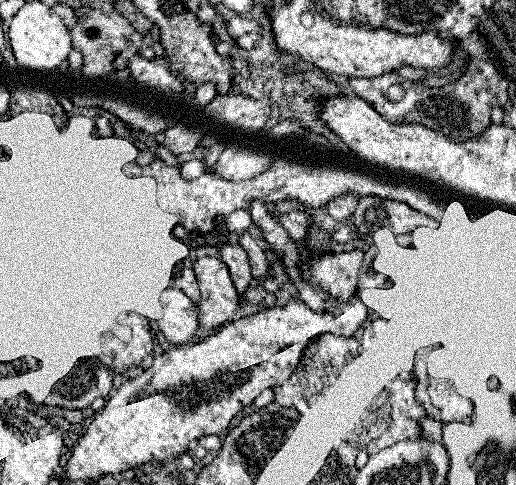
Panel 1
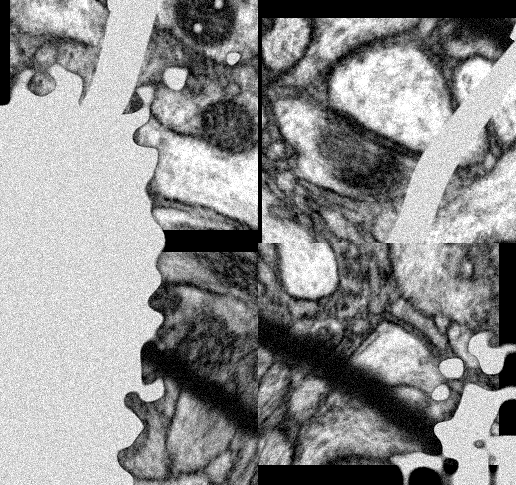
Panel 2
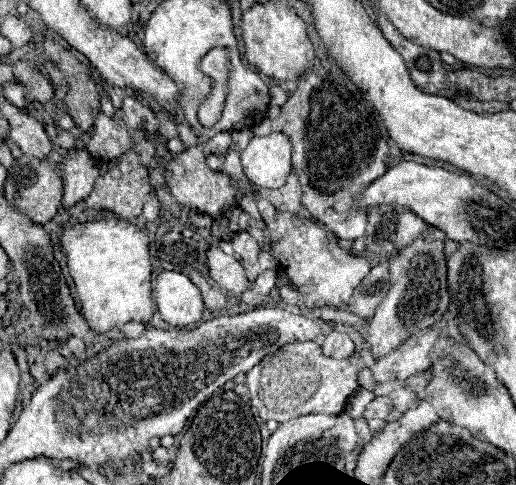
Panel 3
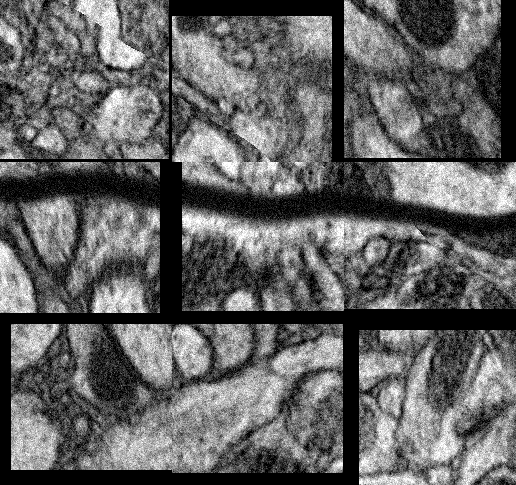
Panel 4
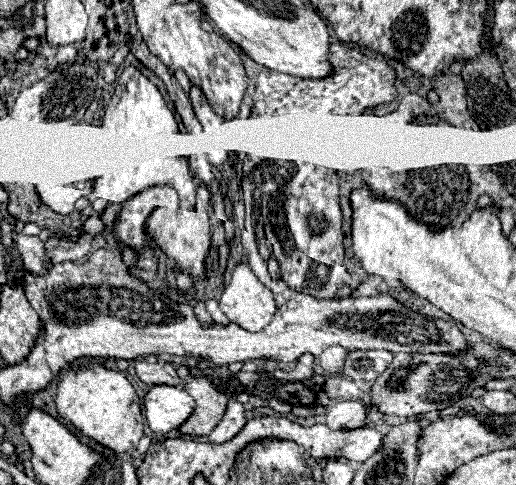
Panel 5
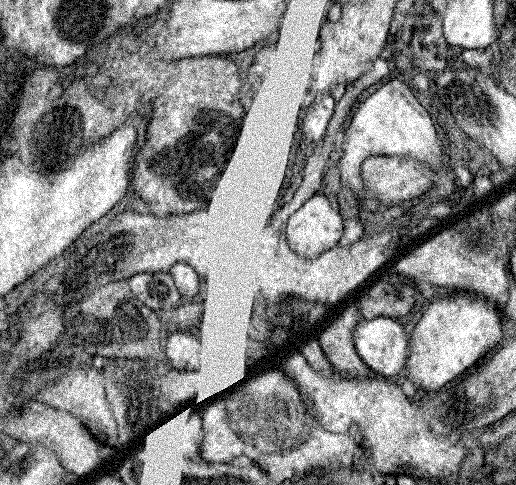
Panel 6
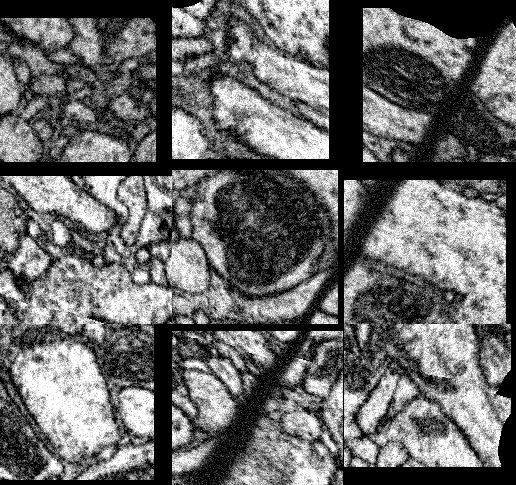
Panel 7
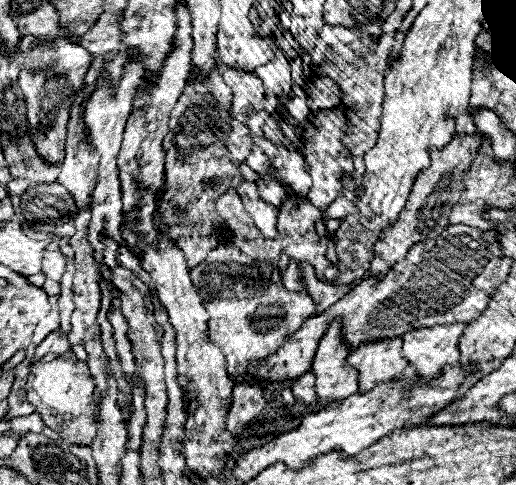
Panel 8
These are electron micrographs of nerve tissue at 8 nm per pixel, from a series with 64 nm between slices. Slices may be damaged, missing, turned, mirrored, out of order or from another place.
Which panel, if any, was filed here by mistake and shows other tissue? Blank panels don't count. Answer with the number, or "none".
8

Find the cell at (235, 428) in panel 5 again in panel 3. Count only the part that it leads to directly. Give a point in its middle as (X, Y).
(245, 244)

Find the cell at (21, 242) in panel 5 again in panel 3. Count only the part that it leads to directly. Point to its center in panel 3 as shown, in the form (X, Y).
(82, 170)

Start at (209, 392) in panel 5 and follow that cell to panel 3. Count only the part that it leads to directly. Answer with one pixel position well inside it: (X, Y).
(230, 274)

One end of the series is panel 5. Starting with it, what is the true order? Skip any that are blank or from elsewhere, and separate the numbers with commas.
5, 6, 2, 4, 1, 7, 3

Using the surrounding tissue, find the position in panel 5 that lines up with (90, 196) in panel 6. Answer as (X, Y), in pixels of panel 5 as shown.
(395, 259)

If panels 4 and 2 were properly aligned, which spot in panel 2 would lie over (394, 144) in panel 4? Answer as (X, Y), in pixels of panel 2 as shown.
(166, 127)

